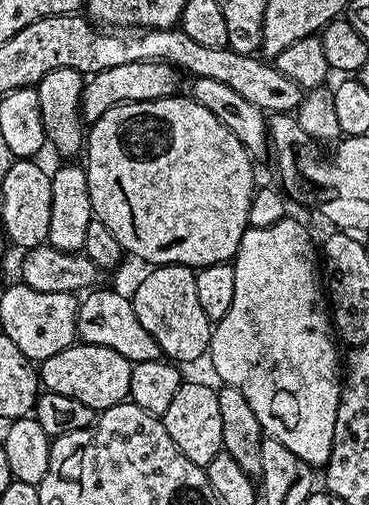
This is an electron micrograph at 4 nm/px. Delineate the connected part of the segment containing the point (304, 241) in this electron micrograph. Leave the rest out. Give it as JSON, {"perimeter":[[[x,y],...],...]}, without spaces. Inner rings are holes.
{"perimeter":[[[289,216],[281,220],[278,224],[270,224],[270,228],[250,228],[242,236],[242,244],[238,244],[238,252],[234,261],[231,263],[234,268],[234,304],[230,304],[230,312],[226,312],[226,316],[222,316],[220,322],[215,323],[212,332],[212,344],[210,347],[210,359],[212,358],[212,366],[216,369],[216,374],[221,379],[223,385],[238,388],[238,392],[242,392],[242,396],[246,396],[246,400],[250,400],[250,408],[254,408],[254,416],[258,416],[258,424],[264,431],[270,432],[271,437],[277,438],[282,444],[286,444],[286,448],[290,448],[290,452],[294,452],[294,456],[298,456],[302,460],[306,460],[308,465],[316,468],[321,464],[327,464],[330,460],[330,452],[334,444],[334,424],[338,420],[338,404],[340,403],[340,388],[342,385],[342,354],[338,349],[337,339],[334,337],[334,323],[330,317],[330,306],[326,301],[326,290],[322,285],[322,274],[318,269],[318,246],[312,243],[312,234],[300,222],[295,222],[295,217]]]}

